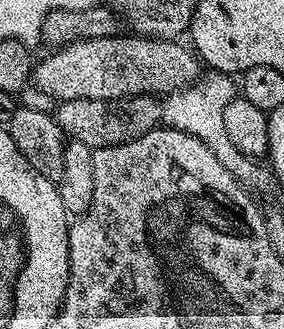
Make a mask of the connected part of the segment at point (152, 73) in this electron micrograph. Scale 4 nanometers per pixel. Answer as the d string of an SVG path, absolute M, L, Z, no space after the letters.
M120 34L113 37L76 40L58 47L32 69L34 89L45 92L53 100L117 99L141 94L168 94L198 81L200 59L186 46L172 39L148 38L146 35Z

